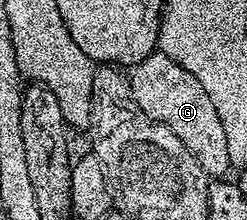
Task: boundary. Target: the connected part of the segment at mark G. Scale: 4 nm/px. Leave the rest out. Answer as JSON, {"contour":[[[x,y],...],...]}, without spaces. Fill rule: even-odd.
{"contour":[[[152,52],[148,59],[133,66],[128,73],[130,79],[130,97],[156,123],[168,127],[188,151],[200,163],[200,167],[210,179],[222,179],[231,172],[230,156],[228,155],[228,139],[224,135],[224,126],[220,123],[220,115],[216,115],[216,107],[212,99],[200,87],[196,75],[192,71],[184,71],[180,63],[168,59],[168,55]]]}

